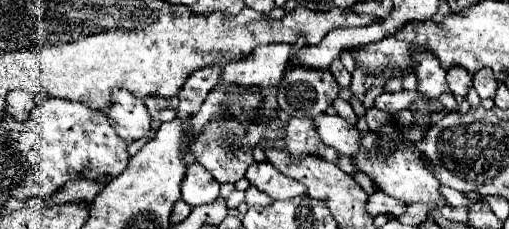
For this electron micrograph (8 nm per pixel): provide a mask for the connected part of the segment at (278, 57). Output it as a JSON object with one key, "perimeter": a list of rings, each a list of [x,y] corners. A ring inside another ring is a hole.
{"perimeter":[[[267,44],[257,46],[251,54],[243,56],[237,62],[225,64],[221,84],[255,84],[259,90],[263,90],[263,106],[257,118],[261,116],[275,116],[277,112],[277,92],[275,88],[281,82],[283,68],[289,62],[289,54],[293,50],[293,44]]]}

